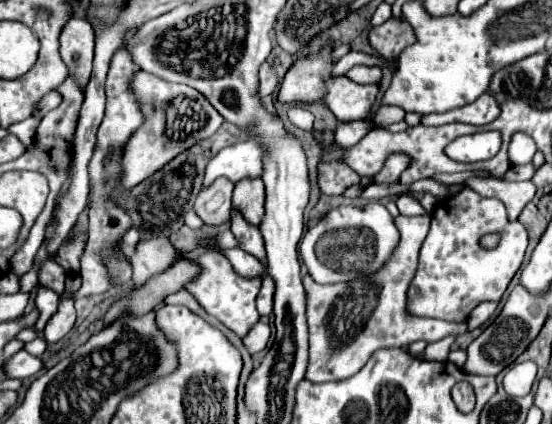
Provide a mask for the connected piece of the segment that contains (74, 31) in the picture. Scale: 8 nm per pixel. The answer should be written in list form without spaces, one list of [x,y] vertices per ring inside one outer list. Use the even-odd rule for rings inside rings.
[[[71,19],[61,33],[61,57],[69,67],[71,75],[81,83],[87,85],[89,81],[94,57],[94,32],[89,23],[81,19]]]

